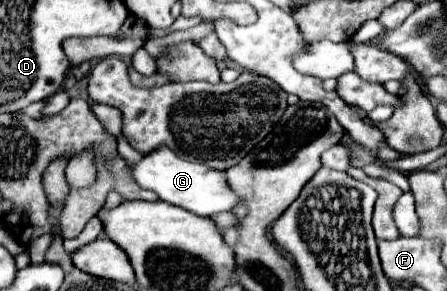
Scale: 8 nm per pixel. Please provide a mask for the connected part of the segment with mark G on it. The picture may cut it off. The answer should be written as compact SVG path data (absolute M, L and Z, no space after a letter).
M166 147L148 153L146 157L142 157L140 163L132 165L132 177L142 189L154 191L162 201L204 217L232 211L240 203L240 197L230 189L222 171L210 169L206 163L200 161L186 161Z

